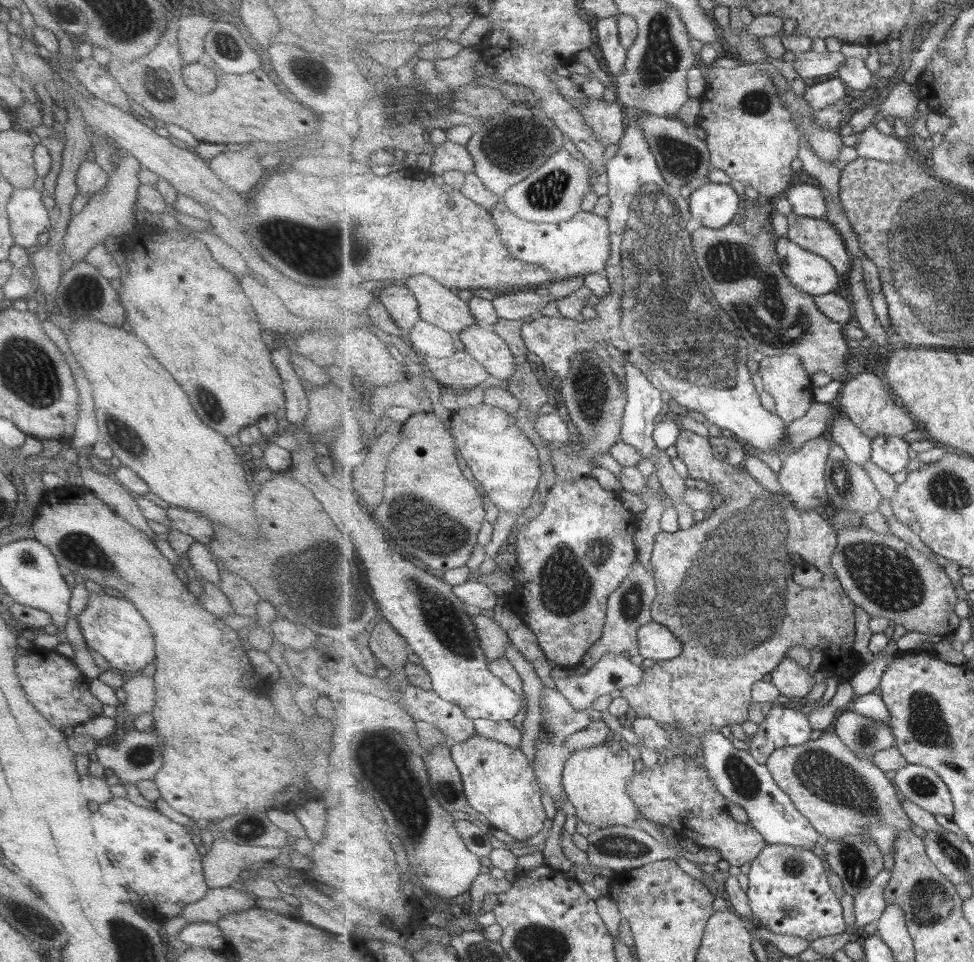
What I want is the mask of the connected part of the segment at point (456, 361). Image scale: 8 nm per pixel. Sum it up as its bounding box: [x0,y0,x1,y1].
[426,350,490,391]

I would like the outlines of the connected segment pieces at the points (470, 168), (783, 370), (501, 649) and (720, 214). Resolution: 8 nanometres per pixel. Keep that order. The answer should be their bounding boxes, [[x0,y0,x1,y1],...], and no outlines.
[[432,140,475,174],[757,354,815,423],[473,615,512,662],[688,182,741,230]]

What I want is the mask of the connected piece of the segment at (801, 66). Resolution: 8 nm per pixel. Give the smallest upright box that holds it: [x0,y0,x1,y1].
[793,51,847,82]

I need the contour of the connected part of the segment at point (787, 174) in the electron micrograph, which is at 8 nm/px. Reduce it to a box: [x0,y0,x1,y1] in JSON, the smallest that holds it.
[698,65,802,201]

